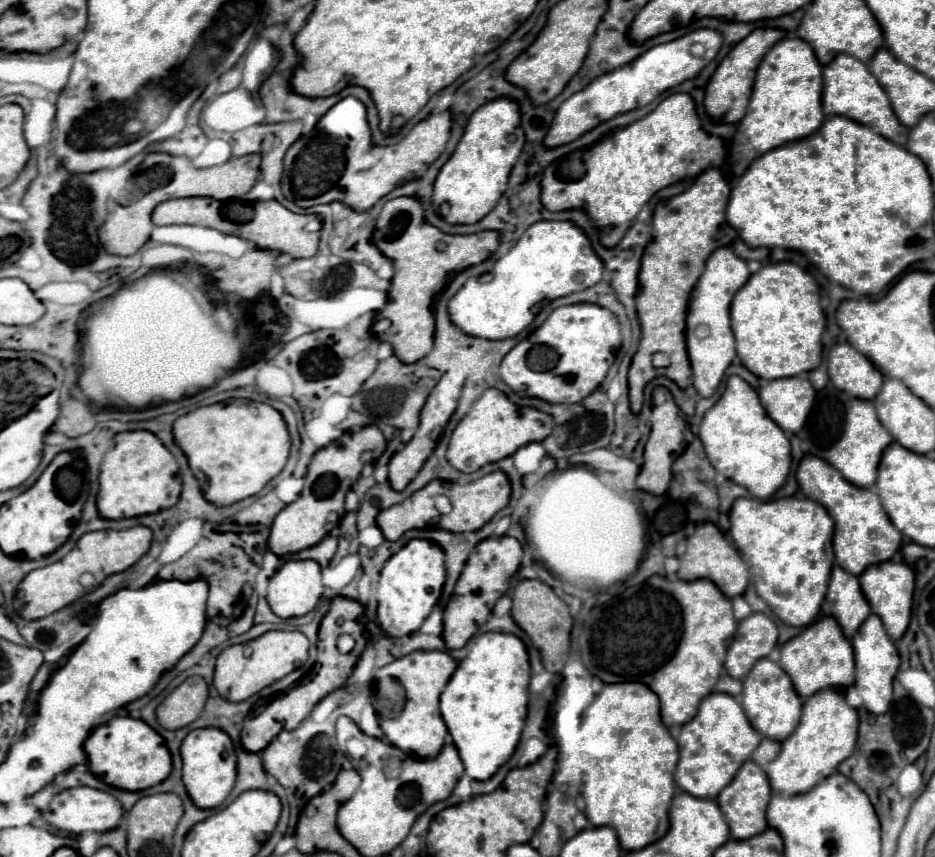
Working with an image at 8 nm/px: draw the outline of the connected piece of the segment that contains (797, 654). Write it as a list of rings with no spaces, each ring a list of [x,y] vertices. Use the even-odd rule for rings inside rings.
[[[835,617],[817,619],[803,633],[799,633],[797,637],[793,637],[785,645],[781,645],[779,665],[791,677],[795,691],[803,699],[825,689],[827,685],[835,685],[835,687],[845,689],[853,683],[853,675],[855,675],[853,647],[851,647],[849,639],[845,637],[845,633]]]

